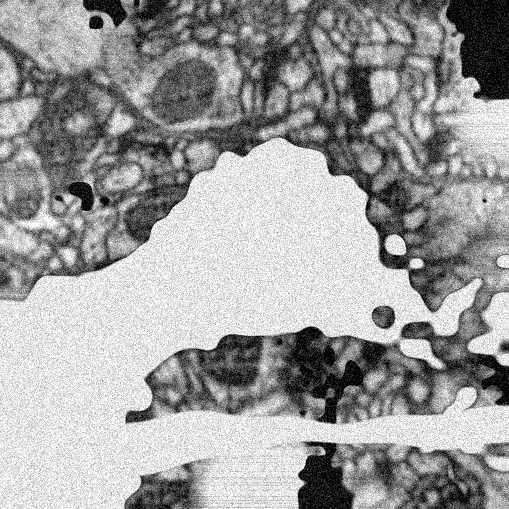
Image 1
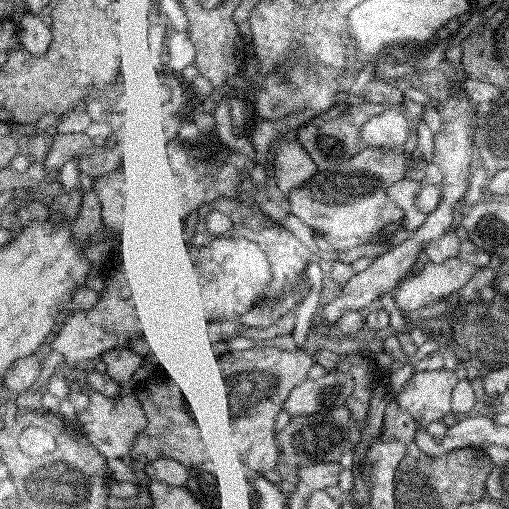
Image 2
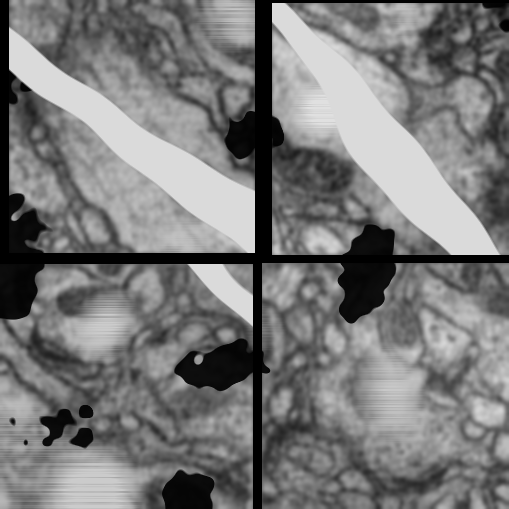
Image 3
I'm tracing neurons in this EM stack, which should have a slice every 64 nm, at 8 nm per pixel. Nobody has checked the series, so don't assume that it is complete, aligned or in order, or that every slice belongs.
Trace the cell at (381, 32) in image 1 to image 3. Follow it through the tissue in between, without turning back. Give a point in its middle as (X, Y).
(336, 341)

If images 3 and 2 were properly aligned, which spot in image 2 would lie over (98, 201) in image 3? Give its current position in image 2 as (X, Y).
(23, 346)

